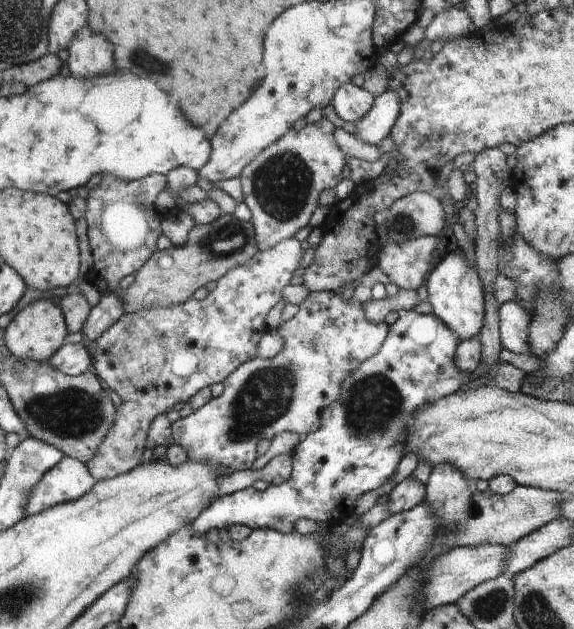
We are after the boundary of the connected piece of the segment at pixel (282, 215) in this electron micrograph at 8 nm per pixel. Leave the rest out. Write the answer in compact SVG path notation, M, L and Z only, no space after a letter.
M326 118L307 124L306 127L296 131L290 129L278 142L266 150L262 150L256 158L253 159L241 174L241 188L244 194L243 201L251 211L251 222L256 229L257 246L260 251L269 250L277 245L278 242L284 242L290 237L296 235L302 227L308 225L314 209L318 207L318 198L322 189L328 187L335 188L340 179L342 179L342 169L346 165L344 152L336 143L334 132L335 125Z

